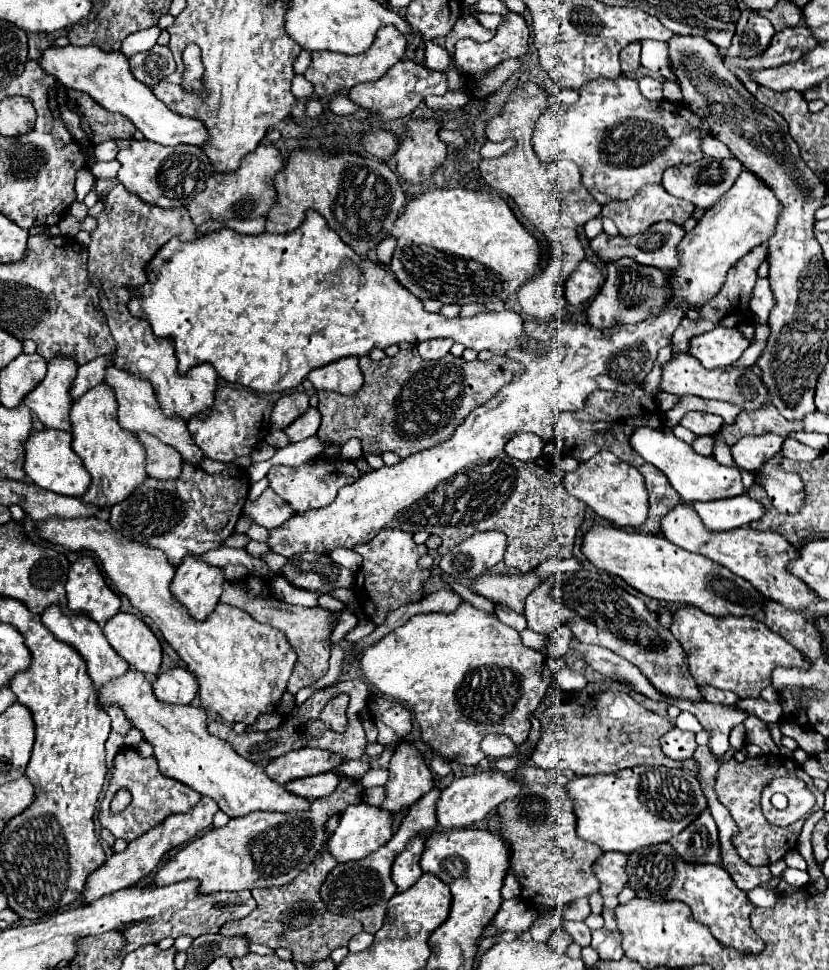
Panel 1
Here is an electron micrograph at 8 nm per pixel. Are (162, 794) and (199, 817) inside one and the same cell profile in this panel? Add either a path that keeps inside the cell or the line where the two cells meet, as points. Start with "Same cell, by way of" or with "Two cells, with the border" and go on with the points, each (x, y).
Two cells, with the border (130, 843), (132, 840), (136, 840), (136, 838), (146, 834), (148, 830), (162, 825), (166, 818), (174, 814), (190, 812), (203, 797)

